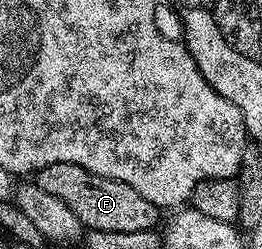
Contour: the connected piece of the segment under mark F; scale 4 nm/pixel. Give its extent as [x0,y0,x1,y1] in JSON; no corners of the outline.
[37,163,161,233]

